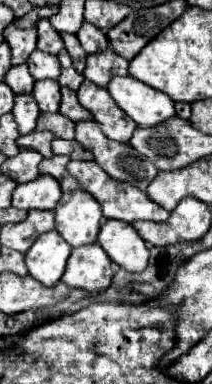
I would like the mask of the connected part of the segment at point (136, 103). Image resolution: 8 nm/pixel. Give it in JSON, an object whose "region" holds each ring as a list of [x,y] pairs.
{"region":[[[131,76],[113,78],[107,90],[115,104],[119,104],[119,108],[141,128],[157,126],[175,116],[175,102],[167,94],[149,88]]]}

